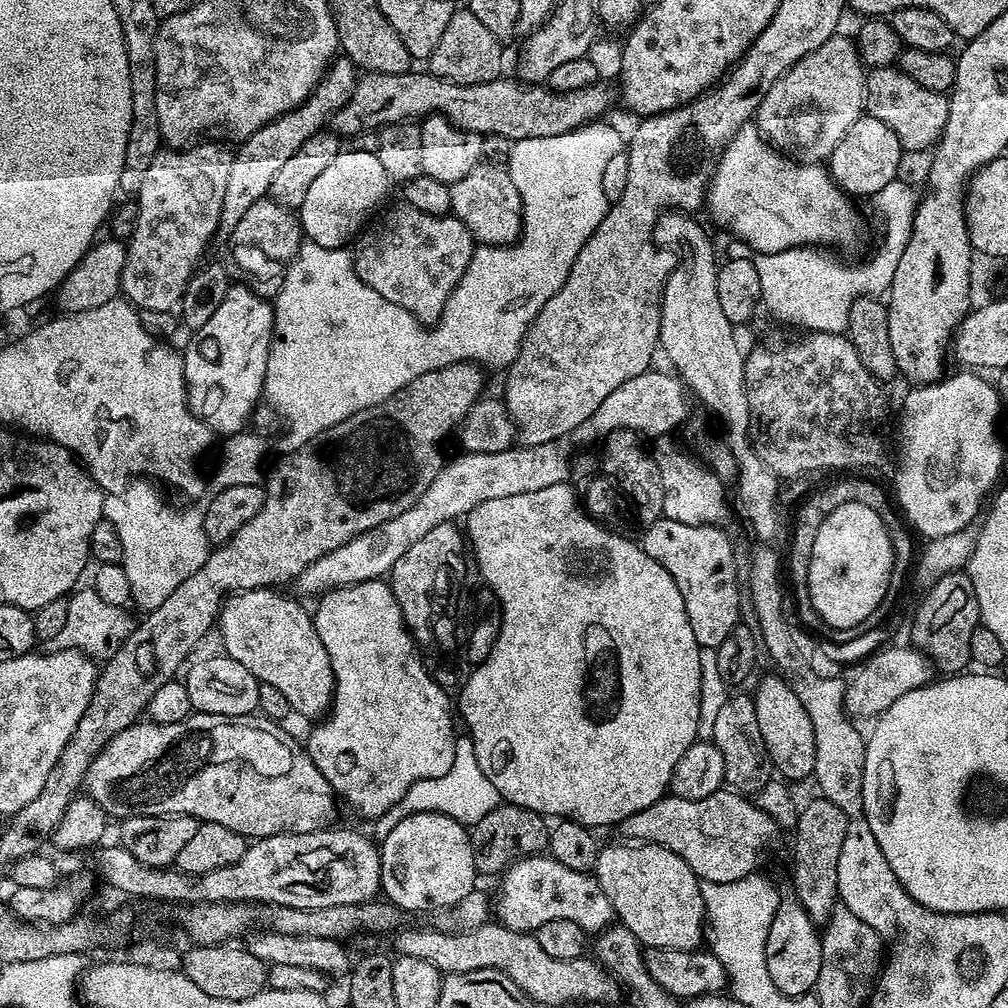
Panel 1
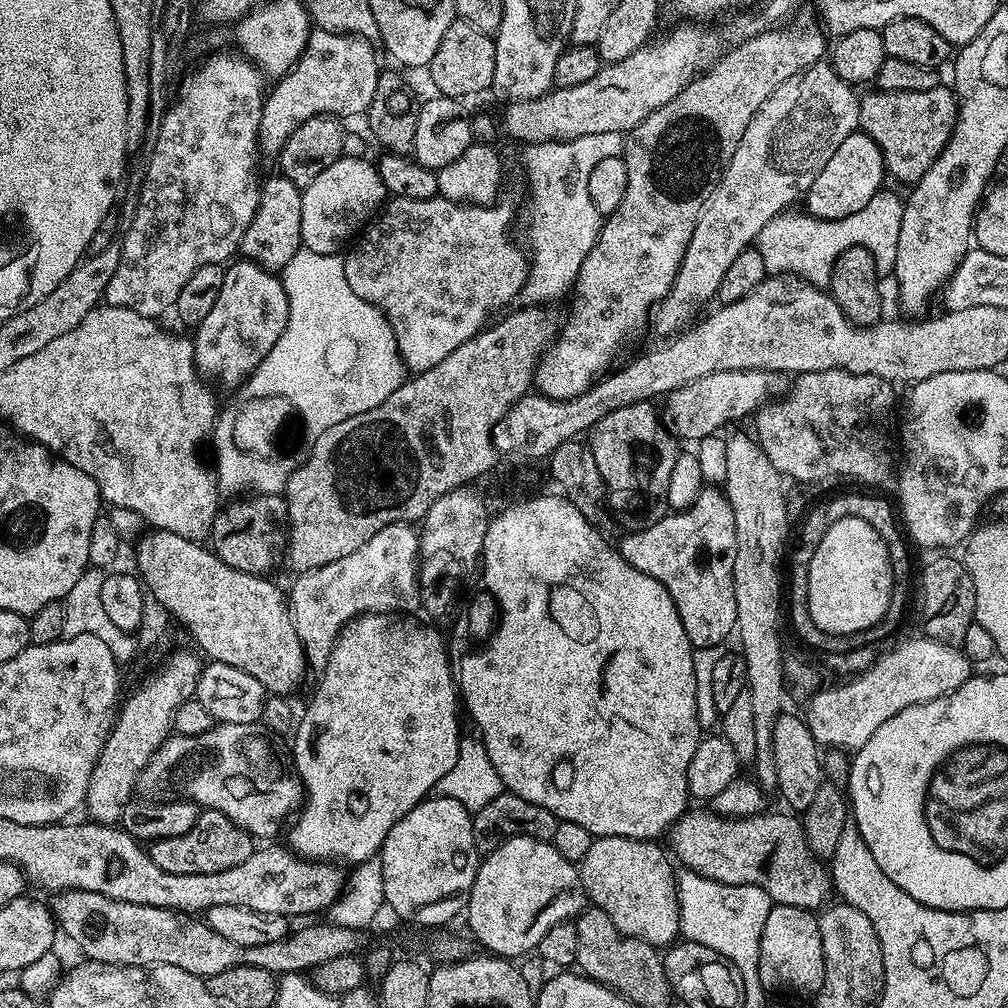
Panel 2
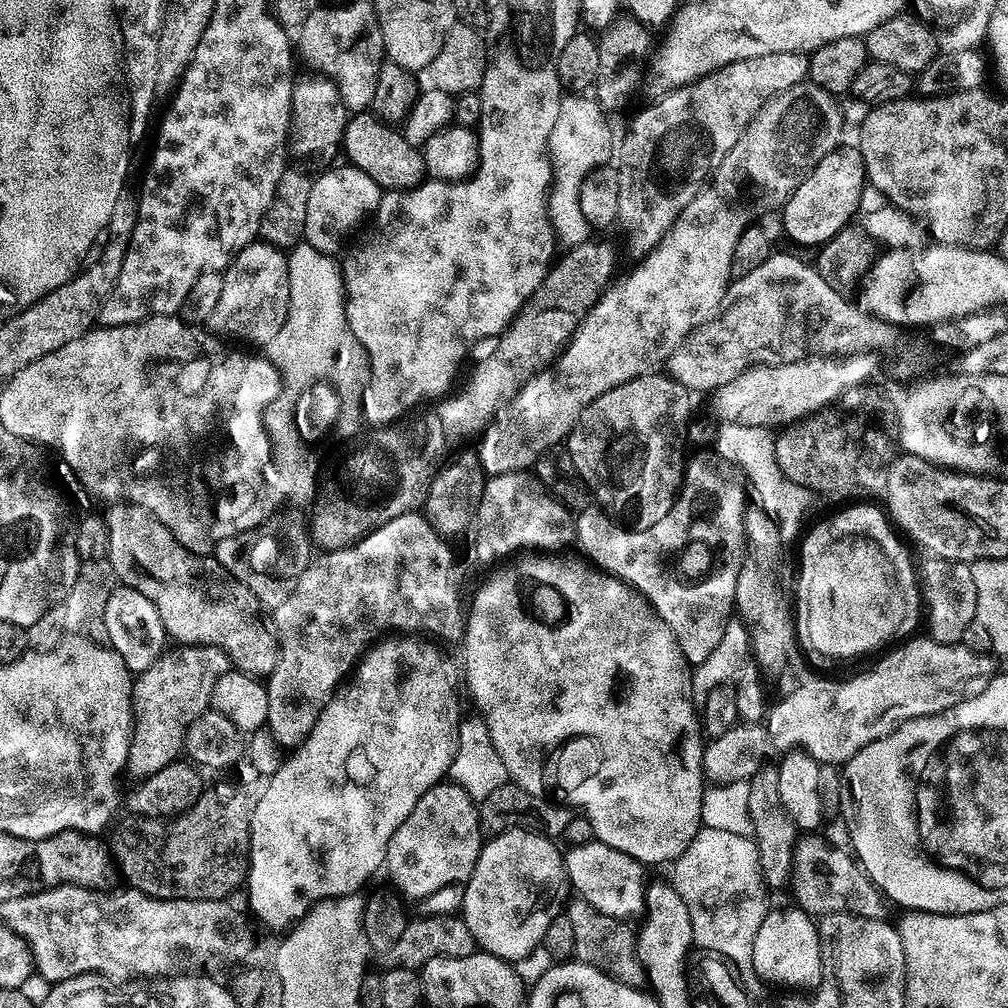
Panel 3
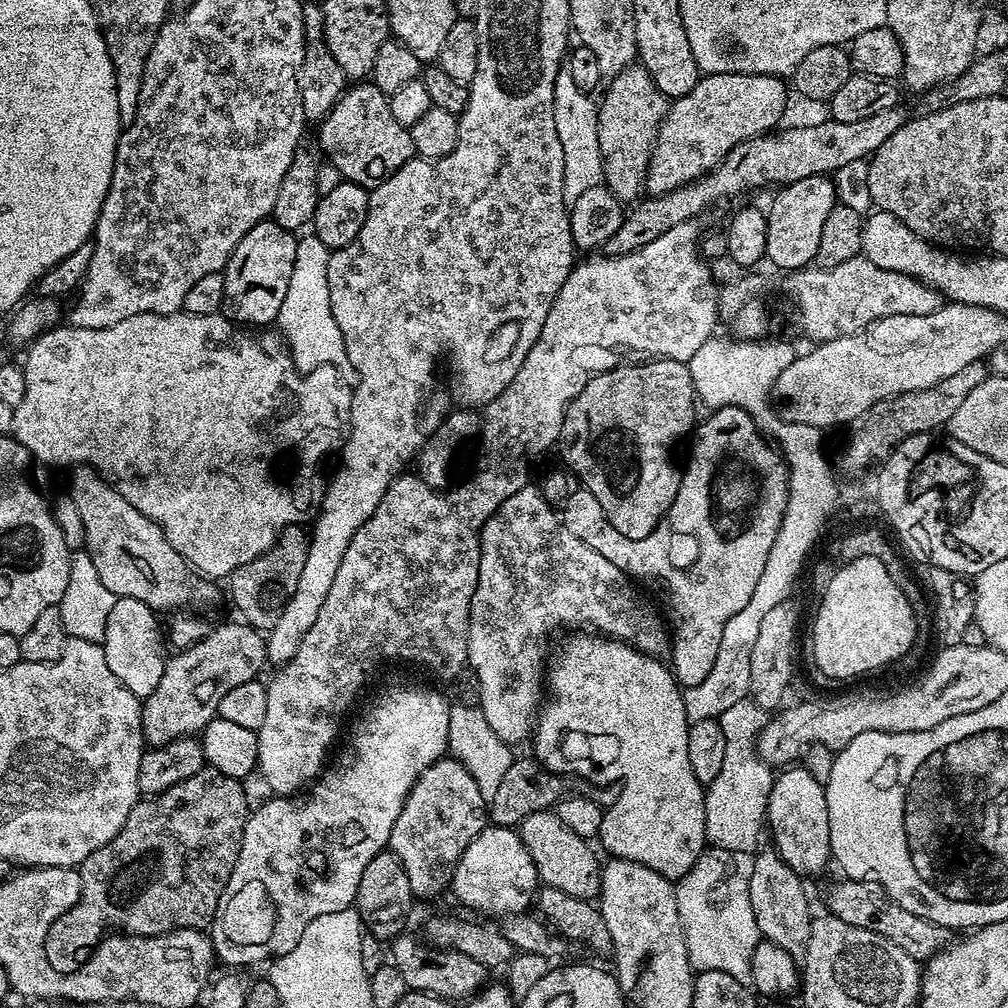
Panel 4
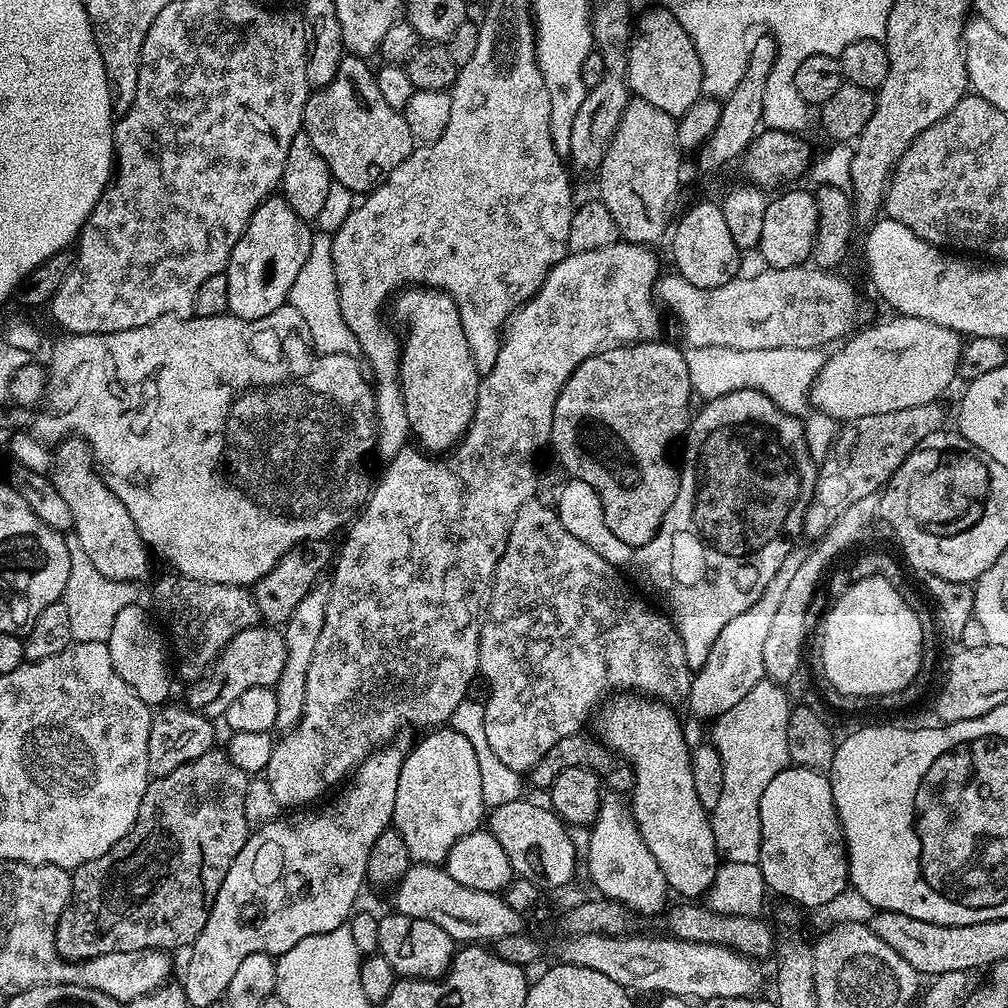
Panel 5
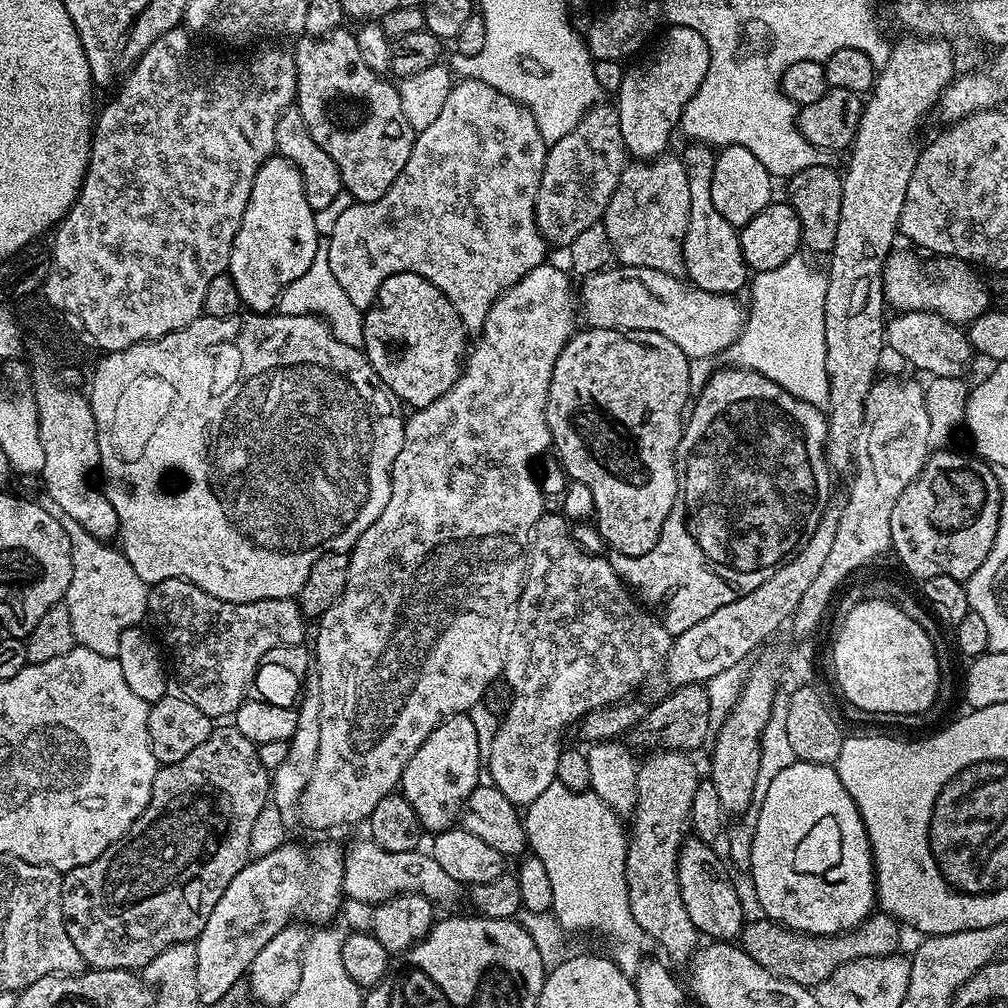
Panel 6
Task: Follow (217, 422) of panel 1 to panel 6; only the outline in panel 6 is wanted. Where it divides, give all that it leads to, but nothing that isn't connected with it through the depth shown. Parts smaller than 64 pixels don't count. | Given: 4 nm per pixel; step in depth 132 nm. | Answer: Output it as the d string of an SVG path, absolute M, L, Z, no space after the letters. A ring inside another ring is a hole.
M274 154L254 174L250 202L246 202L246 214L242 214L228 263L227 273L238 286L241 305L252 314L271 313L280 303L282 290L310 270L320 243L315 212L306 202L306 190L302 190L302 174L286 157Z

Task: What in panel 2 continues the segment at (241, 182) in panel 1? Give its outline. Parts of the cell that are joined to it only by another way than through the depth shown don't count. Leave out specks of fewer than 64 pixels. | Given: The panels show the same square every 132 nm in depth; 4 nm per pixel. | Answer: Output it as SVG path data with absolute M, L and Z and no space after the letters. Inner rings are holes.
M321 28L309 31L308 41L298 62L264 97L262 118L258 122L260 151L266 157L279 157L290 134L315 116L345 118L367 113L378 87L382 65L376 61L373 43L360 36L343 36Z

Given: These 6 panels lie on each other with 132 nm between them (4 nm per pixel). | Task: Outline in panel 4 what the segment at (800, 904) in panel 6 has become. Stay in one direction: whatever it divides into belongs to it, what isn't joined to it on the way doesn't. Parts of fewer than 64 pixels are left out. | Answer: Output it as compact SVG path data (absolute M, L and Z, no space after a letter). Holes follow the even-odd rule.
M792 766L772 781L772 793L768 799L767 823L777 836L774 847L780 857L801 877L809 878L830 864L830 814L826 806L824 785L810 778L803 766Z

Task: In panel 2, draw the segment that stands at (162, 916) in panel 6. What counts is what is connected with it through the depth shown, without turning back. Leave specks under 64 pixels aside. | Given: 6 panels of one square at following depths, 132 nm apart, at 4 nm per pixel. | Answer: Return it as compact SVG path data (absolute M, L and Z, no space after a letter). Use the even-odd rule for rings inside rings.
M218 810L201 811L198 822L194 822L194 826L190 826L190 830L186 830L186 834L178 834L178 838L153 840L147 849L148 856L154 862L154 866L162 866L162 870L166 870L166 874L204 875L218 874L224 870L230 870L242 862L246 862L252 851L254 851L254 838L252 835L246 830L242 830L242 826L230 822L230 818L226 818L226 814L222 814Z

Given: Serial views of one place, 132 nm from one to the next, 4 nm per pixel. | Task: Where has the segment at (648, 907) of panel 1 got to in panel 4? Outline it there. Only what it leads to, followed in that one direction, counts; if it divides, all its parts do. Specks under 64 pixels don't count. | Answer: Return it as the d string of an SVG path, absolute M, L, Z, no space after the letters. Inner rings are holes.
M555 811L530 814L530 818L518 825L518 831L536 863L536 875L541 885L566 890L566 894L574 894L574 898L583 900L599 897L601 861L596 861L592 844L568 830Z

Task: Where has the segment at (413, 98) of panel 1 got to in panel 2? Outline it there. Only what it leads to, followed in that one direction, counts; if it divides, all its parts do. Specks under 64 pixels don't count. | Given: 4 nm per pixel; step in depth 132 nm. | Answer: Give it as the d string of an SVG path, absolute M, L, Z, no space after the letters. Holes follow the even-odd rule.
M680 22L677 28L672 28L664 37L653 39L651 42L644 44L638 50L634 50L634 54L630 54L630 58L622 58L622 62L617 64L604 64L599 70L598 74L594 74L594 78L590 78L590 82L578 82L577 84L565 84L563 86L553 87L551 92L544 93L543 96L534 98L533 100L518 100L507 105L508 109L504 112L504 120L502 116L502 128L509 132L516 140L521 140L521 145L527 146L530 144L544 144L547 140L573 140L574 138L582 138L586 134L610 134L611 132L618 132L627 134L636 129L646 118L650 118L650 114L654 114L654 110L658 110L662 106L666 106L666 102L670 102L670 98L674 98L681 90L688 85L689 82L696 79L697 76L708 71L717 60L720 59L722 53L725 51L726 43L715 32L714 29L708 28L707 23L704 22Z

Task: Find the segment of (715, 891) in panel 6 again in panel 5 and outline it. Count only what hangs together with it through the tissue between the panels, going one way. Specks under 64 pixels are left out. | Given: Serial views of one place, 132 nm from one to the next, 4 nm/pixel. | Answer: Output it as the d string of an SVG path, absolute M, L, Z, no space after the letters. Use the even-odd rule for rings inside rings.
M640 694L619 696L622 697L618 700L609 699L603 705L604 713L600 716L604 723L602 738L617 756L623 756L636 771L636 784L630 793L630 807L642 834L642 842L646 842L650 854L654 854L654 862L658 862L669 889L675 895L676 892L680 895L677 897L703 897L716 877L718 853L709 809L704 808L702 802L698 802L698 793L694 790L692 754L684 737L684 724L672 713L675 711L669 705L655 698L645 698Z

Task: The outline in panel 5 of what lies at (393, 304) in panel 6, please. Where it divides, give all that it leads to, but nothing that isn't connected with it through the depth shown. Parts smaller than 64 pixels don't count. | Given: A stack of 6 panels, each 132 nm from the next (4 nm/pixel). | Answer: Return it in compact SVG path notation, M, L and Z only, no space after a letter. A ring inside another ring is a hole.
M408 286L395 297L396 312L404 319L408 333L402 336L400 350L400 393L406 406L406 418L415 443L428 454L447 454L464 439L464 433L472 425L476 403L482 383L482 373L476 369L470 354L470 342L466 342L466 330L462 330L462 318L458 306L444 292L423 286Z

